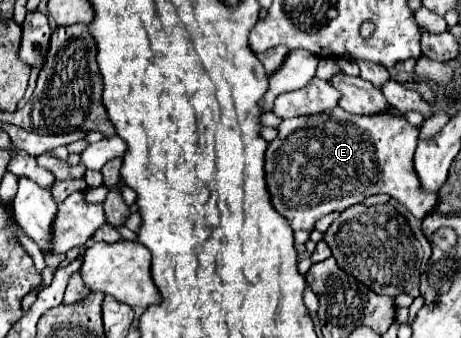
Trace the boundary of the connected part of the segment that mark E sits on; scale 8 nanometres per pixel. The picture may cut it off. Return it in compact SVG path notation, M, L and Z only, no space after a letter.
M333 107L309 117L285 119L279 125L279 135L269 143L265 153L267 189L273 199L273 207L289 219L291 227L309 229L331 211L343 211L355 203L361 203L369 195L385 193L405 205L411 215L423 219L437 205L437 193L425 193L419 189L419 179L413 169L413 155L417 147L419 129L409 125L405 117L393 113L375 115L351 115L341 107Z

